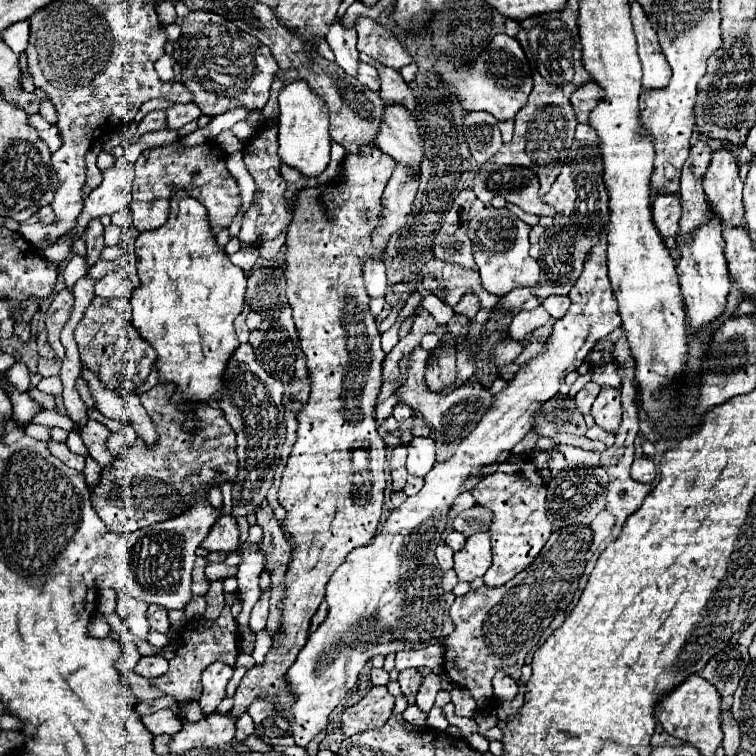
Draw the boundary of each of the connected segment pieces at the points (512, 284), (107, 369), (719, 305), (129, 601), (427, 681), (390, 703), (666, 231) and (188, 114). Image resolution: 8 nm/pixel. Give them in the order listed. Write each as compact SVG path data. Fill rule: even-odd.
M508 215L500 221L478 221L472 219L468 223L468 237L474 249L474 261L478 265L478 273L482 277L482 287L492 295L506 295L516 287L532 287L538 283L540 265L536 259L528 255L530 227L520 221L516 215Z
M94 297L88 309L84 311L84 317L74 329L74 339L80 349L82 365L98 375L102 385L106 389L112 389L120 395L120 379L118 375L124 369L124 361L128 355L138 353L138 347L142 347L142 339L138 331L132 327L130 317L130 303L126 299L102 299Z
M708 219L702 227L698 227L698 231L684 237L676 237L676 241L680 243L680 261L676 265L676 273L680 279L680 289L686 301L686 313L694 333L716 321L720 315L724 315L726 309L726 297L732 281L724 259L724 239L720 231L722 223L718 223L716 219Z
M124 591L118 593L118 613L128 623L130 631L140 639L146 639L146 635L150 631L150 625L146 619L146 609L148 609L148 605L144 601L138 601Z
M428 673L424 677L424 683L420 687L420 693L418 693L418 699L416 699L416 705L428 713L434 705L434 699L436 699L436 693L440 691L440 675L436 673Z
M372 687L360 703L344 709L342 713L344 735L352 737L368 729L380 729L388 721L392 707L394 707L394 697L388 693L388 689Z
M656 195L652 201L652 221L662 239L678 235L680 199L678 195Z
M176 103L166 111L166 115L168 115L168 127L170 129L180 129L186 123L196 121L202 115L202 111L198 111L198 107L194 103L186 103L186 105Z

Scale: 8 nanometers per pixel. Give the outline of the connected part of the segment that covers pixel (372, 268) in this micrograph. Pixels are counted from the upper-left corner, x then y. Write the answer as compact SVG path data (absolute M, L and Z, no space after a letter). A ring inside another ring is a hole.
M364 259L362 275L366 283L366 291L370 297L384 297L386 295L386 269L384 263L376 259Z

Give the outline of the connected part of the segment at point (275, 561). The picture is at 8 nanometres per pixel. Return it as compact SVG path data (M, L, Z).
M264 505L256 511L258 525L264 531L264 539L260 543L264 555L266 555L266 569L272 573L272 597L270 597L270 617L266 629L274 635L280 627L280 617L282 617L282 599L284 599L284 575L286 575L286 563L290 559L292 547L288 539L282 533L280 523L276 521L272 507Z

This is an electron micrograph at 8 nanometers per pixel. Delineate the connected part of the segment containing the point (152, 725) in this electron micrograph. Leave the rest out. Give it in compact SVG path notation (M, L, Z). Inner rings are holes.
M162 709L152 715L144 715L142 723L152 735L176 735L182 729L182 721L178 719L178 713L174 713L172 709Z

